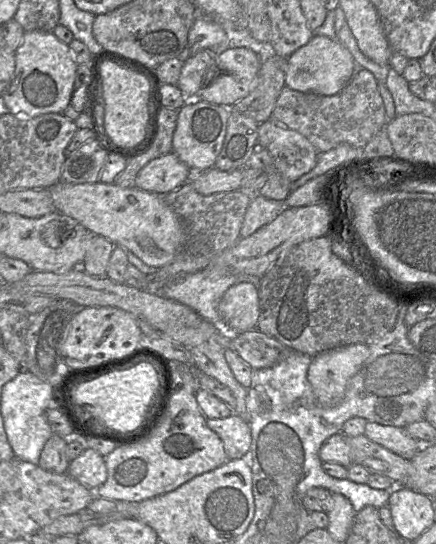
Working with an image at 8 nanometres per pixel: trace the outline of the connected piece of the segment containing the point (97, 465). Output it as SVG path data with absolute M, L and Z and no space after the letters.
M85 448L72 460L67 473L90 490L98 489L108 478L105 457L92 448Z

